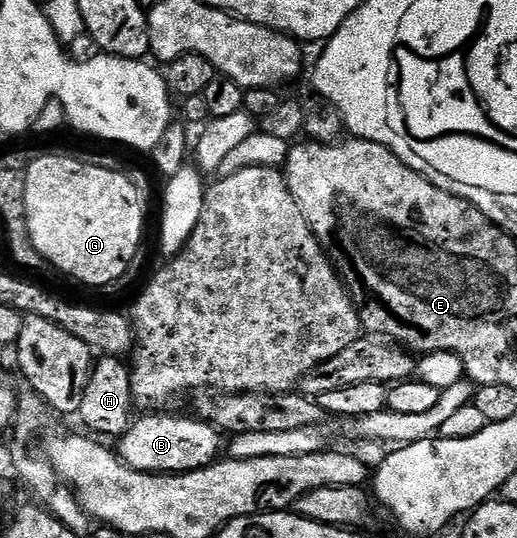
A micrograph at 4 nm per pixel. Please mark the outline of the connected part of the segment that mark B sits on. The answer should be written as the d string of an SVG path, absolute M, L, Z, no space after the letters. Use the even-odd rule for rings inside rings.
M166 414L139 415L131 420L126 433L117 437L117 454L132 470L159 474L195 472L201 468L207 468L223 455L223 433L205 420L199 420L190 414L187 416L162 415Z

